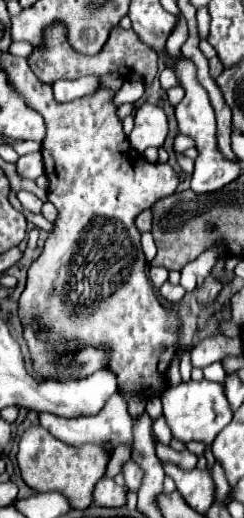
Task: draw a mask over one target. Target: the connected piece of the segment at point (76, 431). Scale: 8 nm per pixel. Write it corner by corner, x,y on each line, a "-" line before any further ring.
115,393
107,401
107,405
101,409
101,413
95,415
95,417
87,417
87,419
61,419
61,427
59,427
59,419
55,415
39,413
39,425
43,429
47,429
53,437
57,437
59,441
63,441
63,443
67,443
71,447
81,447
85,443
117,447
121,443
127,443
133,449
133,433
131,433
133,419
131,419
131,413
127,409
127,403
123,401
123,397
119,397
119,393

